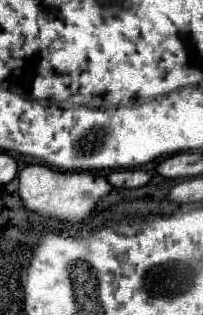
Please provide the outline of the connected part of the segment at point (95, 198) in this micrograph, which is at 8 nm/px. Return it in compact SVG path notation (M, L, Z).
M26 166L18 178L18 194L26 210L68 224L84 222L96 210L96 204L112 190L104 176L92 176L90 172L56 172L48 166Z

